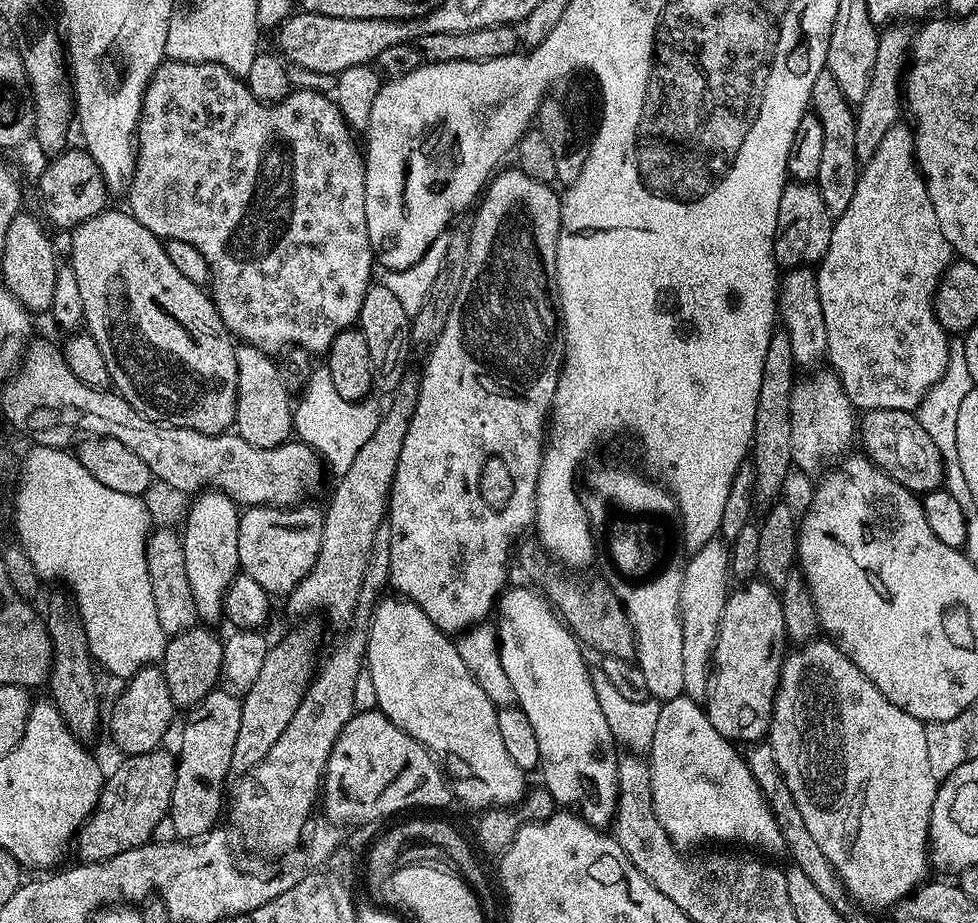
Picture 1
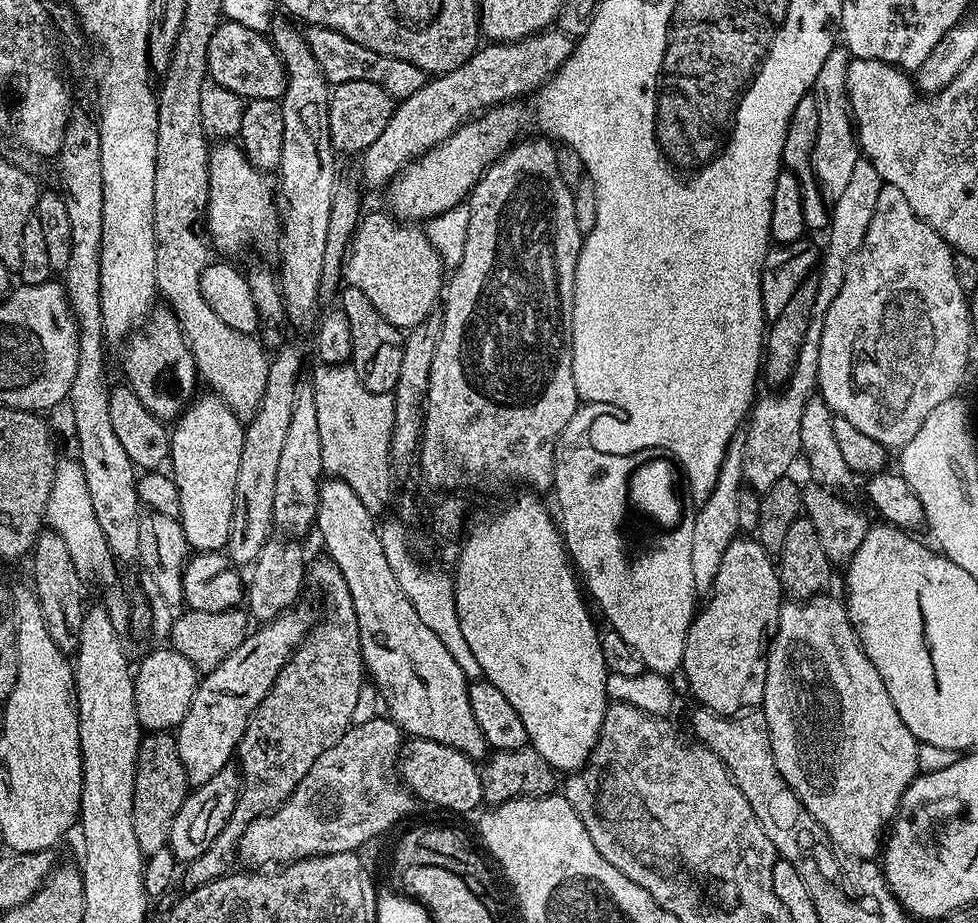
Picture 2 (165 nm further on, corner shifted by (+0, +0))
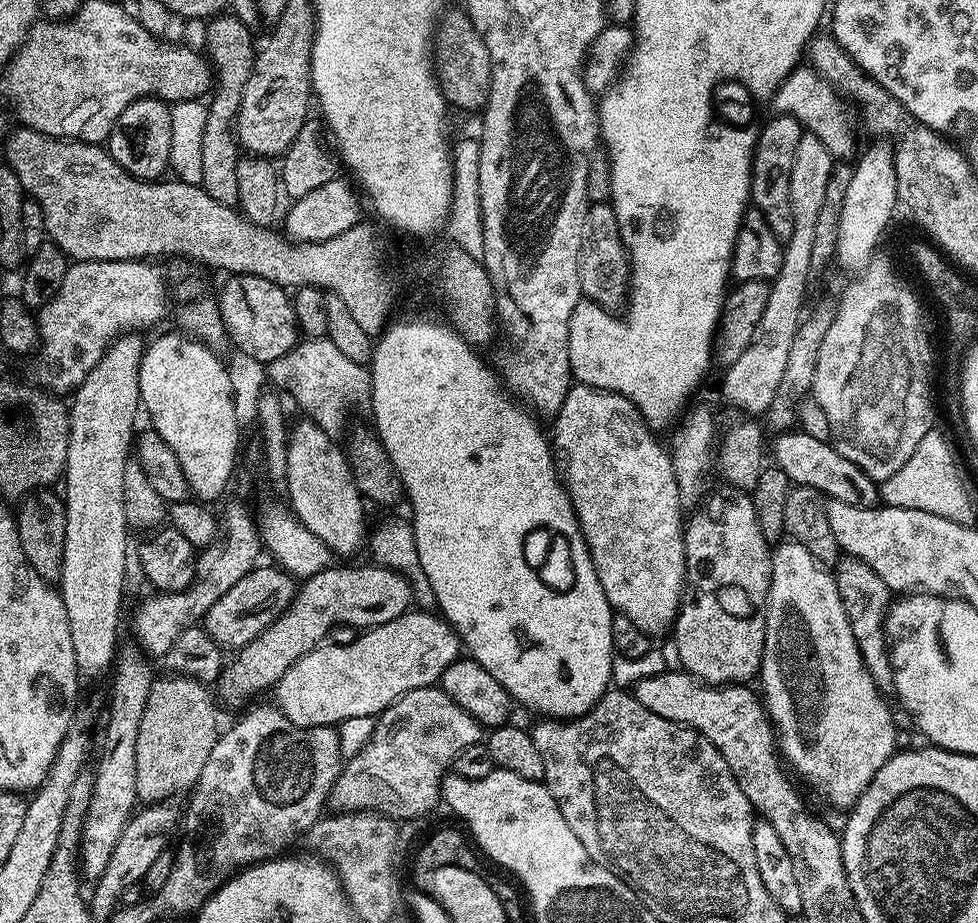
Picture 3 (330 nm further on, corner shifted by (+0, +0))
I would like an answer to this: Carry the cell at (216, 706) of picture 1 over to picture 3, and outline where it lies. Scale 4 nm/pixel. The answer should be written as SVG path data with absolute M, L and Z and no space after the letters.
M367 562L361 568L333 566L307 577L299 585L292 605L277 616L269 628L262 630L254 642L235 653L220 673L219 699L232 708L243 709L251 696L275 689L276 684L310 650L320 647L329 639L328 631L335 624L349 624L355 630L377 628L413 607L412 586L408 577L393 568L385 568L375 562Z

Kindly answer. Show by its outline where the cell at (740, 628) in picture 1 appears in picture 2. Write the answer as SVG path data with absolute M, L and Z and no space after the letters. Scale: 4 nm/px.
M737 538L730 542L730 546L726 546L726 554L722 554L722 566L718 566L718 574L712 580L710 595L712 597L709 598L708 605L705 608L703 605L695 613L688 631L682 671L688 679L688 692L696 695L697 705L717 712L719 716L735 716L764 703L768 673L768 645L772 633L778 626L782 603L777 565L759 540Z

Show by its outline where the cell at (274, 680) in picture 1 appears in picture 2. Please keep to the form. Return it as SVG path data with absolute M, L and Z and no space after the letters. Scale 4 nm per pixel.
M229 764L223 767L218 774L214 774L210 781L197 785L189 791L182 804L182 809L171 824L168 845L176 860L182 864L192 863L217 840L218 834L225 829L226 823L233 816L234 807L240 800L240 788L243 779L239 767Z

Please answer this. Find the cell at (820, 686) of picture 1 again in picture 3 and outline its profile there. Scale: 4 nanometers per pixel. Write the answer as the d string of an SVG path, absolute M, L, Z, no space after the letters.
M780 542L771 549L772 573L770 574L770 590L768 591L768 609L766 610L766 638L764 639L764 657L760 663L758 681L764 687L762 692L762 704L766 709L769 719L774 725L775 735L778 737L778 748L783 759L790 765L791 771L801 776L812 788L817 788L830 803L836 808L851 809L858 802L858 798L870 786L874 774L882 770L882 766L897 751L896 724L892 721L892 712L884 701L885 693L870 678L870 670L862 662L862 654L858 650L858 644L854 642L854 634L850 631L850 622L846 618L846 610L842 610L842 598L838 598L838 586L835 575L825 565L819 564L806 550L806 546L795 542Z

